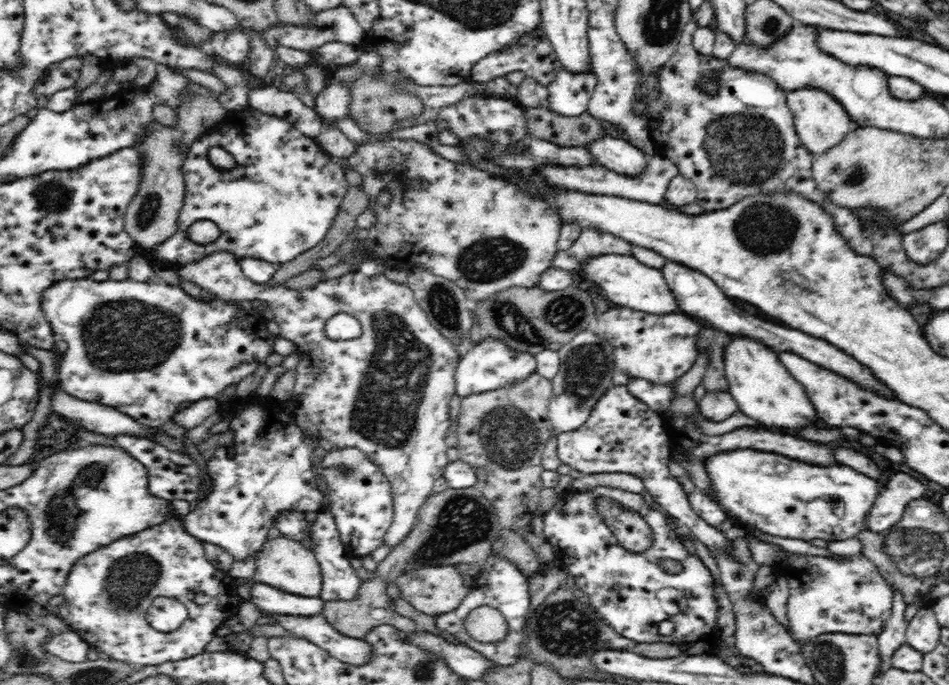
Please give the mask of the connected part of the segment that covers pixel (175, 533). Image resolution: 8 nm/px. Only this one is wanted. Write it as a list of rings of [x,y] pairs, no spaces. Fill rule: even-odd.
[[[179,517],[145,528],[135,535],[119,538],[74,564],[61,588],[59,600],[52,605],[52,612],[77,631],[89,645],[100,648],[114,660],[134,666],[154,667],[170,660],[174,662],[202,654],[215,637],[216,630],[224,621],[236,616],[243,603],[235,579],[229,571],[216,568],[206,559],[203,544],[184,530]],[[200,594],[210,596],[210,600],[206,604],[196,604],[192,596]],[[158,596],[175,598],[187,608],[188,618],[176,630],[160,632],[148,624],[146,612]]]

